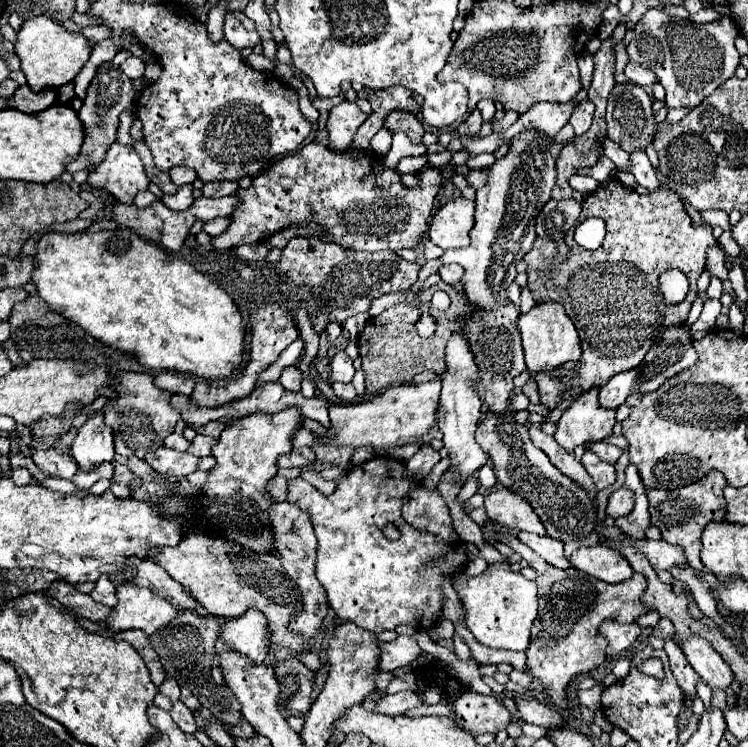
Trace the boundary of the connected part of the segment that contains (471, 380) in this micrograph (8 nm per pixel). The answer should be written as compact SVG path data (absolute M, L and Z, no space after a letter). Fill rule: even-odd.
M453 333L453 337L449 339L445 363L447 363L447 371L441 375L443 389L441 389L437 419L439 419L439 429L443 433L445 449L449 451L451 457L451 465L459 465L461 477L467 479L477 469L489 463L489 455L475 441L477 421L481 417L481 399L479 393L475 393L475 385L479 383L479 369L473 359L471 345L467 337L463 337L463 333Z

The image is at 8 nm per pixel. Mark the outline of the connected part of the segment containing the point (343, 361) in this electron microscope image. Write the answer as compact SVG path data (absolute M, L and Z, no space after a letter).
M337 351L335 357L331 359L331 381L341 381L349 383L355 375L353 369L353 359L345 351Z

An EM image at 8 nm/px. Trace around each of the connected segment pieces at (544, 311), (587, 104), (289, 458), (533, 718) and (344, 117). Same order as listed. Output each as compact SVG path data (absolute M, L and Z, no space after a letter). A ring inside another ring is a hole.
M555 301L539 303L529 313L523 313L517 319L517 329L521 333L521 341L525 349L525 363L531 375L539 371L551 371L567 361L579 361L581 357L581 341L579 341L577 329L573 321L567 317L565 309Z
M583 101L581 105L577 105L577 109L573 111L569 123L573 125L575 135L583 135L589 127L591 127L591 119L593 119L593 103L591 101Z
M299 447L291 449L287 455L281 455L277 459L277 467L305 467L315 459L315 453L311 447Z
M513 699L513 701L525 723L533 723L543 729L567 727L563 717L555 709L551 709L545 701L537 701L537 699Z
M343 101L335 105L329 113L327 131L329 131L329 147L333 151L343 151L351 145L355 129L367 119L367 115L351 101Z

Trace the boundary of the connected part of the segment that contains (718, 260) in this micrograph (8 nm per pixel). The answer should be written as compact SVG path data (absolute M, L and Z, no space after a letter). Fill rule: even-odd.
M711 247L711 249L707 251L707 271L709 271L711 275L719 275L721 279L727 277L727 269L725 269L723 273L715 273L717 265L721 265L723 261L725 261L725 255L723 255L723 251L721 251L719 247ZM711 269L713 269L713 271L711 271Z

